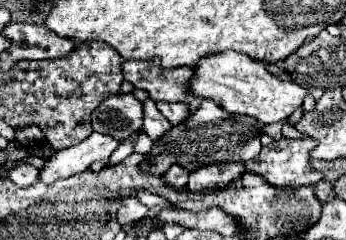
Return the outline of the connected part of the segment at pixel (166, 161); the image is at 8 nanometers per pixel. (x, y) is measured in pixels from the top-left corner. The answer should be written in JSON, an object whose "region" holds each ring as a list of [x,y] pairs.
{"region":[[[206,100],[196,114],[190,114],[190,118],[178,126],[172,126],[172,130],[154,142],[154,148],[148,156],[152,156],[152,164],[148,164],[148,168],[144,168],[144,172],[156,172],[156,176],[166,174],[166,170],[174,164],[180,162],[186,170],[194,172],[200,166],[212,164],[212,162],[226,162],[226,160],[252,160],[260,154],[260,134],[264,132],[264,126],[260,122],[256,122],[252,116],[238,116],[238,114],[230,114],[226,110],[222,110],[220,106],[216,106],[212,100]]]}

